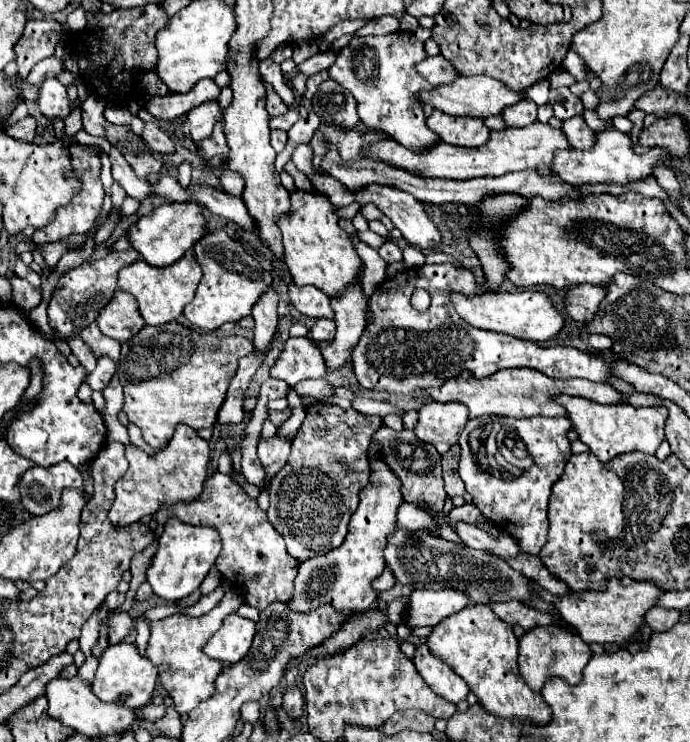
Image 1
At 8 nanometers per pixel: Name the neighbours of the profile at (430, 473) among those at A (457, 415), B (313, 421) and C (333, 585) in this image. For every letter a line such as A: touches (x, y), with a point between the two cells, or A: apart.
A: touches (427, 442)
B: touches (375, 432)
C: touches (390, 469)

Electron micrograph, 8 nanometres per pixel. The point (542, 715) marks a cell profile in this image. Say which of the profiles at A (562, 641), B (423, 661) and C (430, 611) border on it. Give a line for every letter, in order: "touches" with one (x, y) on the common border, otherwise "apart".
A: touches (521, 673)
B: touches (449, 667)
C: touches (452, 614)

